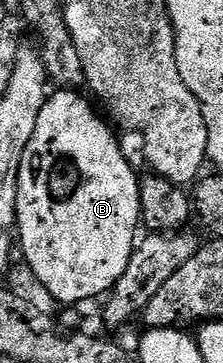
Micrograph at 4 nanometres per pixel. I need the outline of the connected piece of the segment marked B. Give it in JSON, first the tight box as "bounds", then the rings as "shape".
{"bounds":[16,88,142,307],"shape":[[[59,88],[51,92],[46,98],[44,107],[40,111],[40,119],[36,119],[36,131],[24,151],[24,159],[20,170],[20,183],[18,184],[18,198],[16,199],[16,211],[18,212],[18,223],[16,226],[16,241],[20,246],[20,253],[26,256],[26,265],[34,272],[34,277],[55,297],[63,301],[62,305],[74,307],[77,301],[90,301],[93,297],[109,294],[114,284],[124,275],[124,267],[128,267],[128,259],[132,259],[136,248],[136,238],[139,236],[140,222],[142,219],[142,208],[140,207],[140,187],[138,186],[139,174],[134,174],[128,158],[122,154],[122,145],[114,138],[114,133],[102,122],[103,114],[93,109],[81,96],[81,92]]]}

